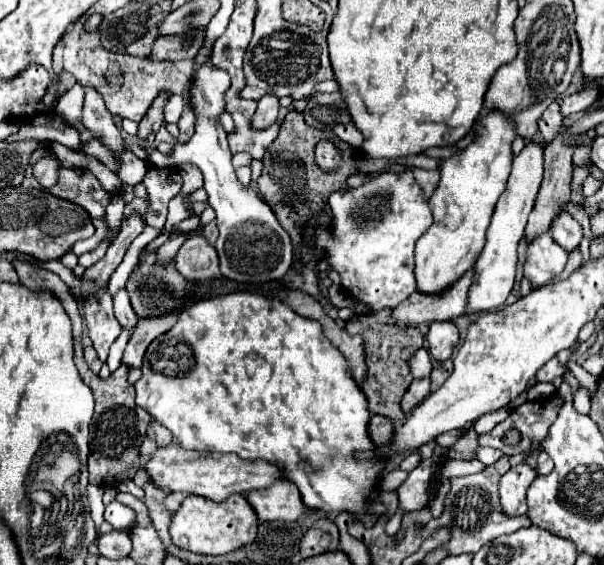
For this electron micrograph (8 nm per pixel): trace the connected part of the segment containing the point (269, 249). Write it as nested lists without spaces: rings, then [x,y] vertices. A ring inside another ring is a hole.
[[[210,61],[202,65],[190,87],[192,107],[196,113],[196,133],[188,143],[176,143],[172,153],[164,155],[154,149],[148,155],[148,163],[154,167],[178,167],[182,163],[194,163],[204,175],[204,189],[208,193],[208,203],[216,211],[216,221],[220,237],[216,241],[216,251],[220,257],[220,271],[226,279],[238,283],[262,283],[272,279],[282,279],[292,265],[292,241],[286,229],[278,223],[274,211],[264,203],[258,193],[244,187],[230,163],[232,153],[228,149],[226,131],[218,123],[218,115],[224,111],[224,91],[230,87],[230,77],[226,71],[214,69]]]

